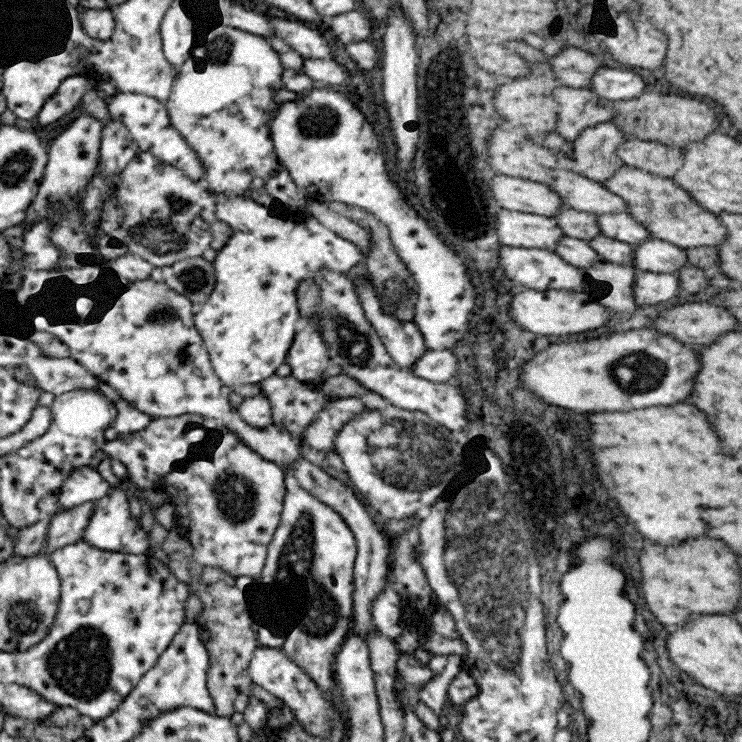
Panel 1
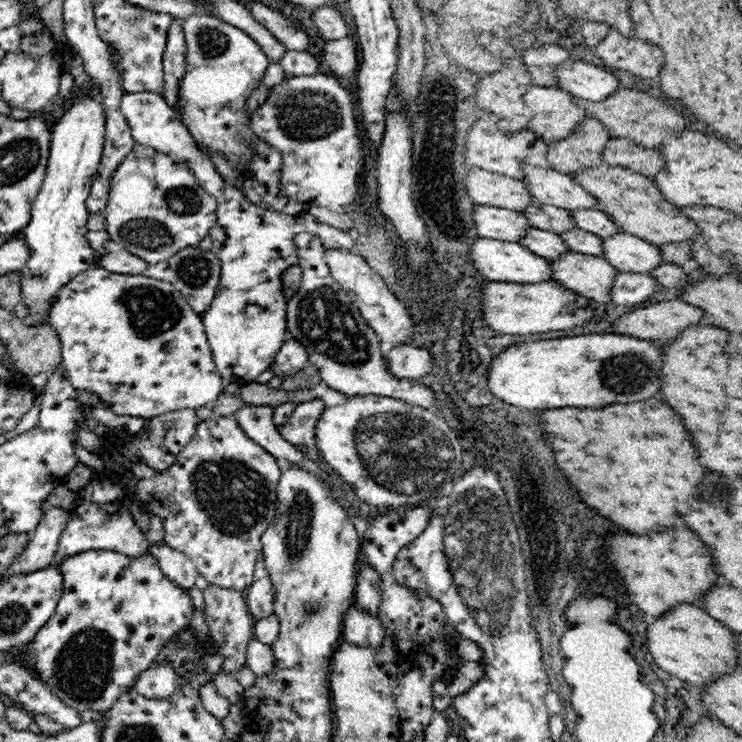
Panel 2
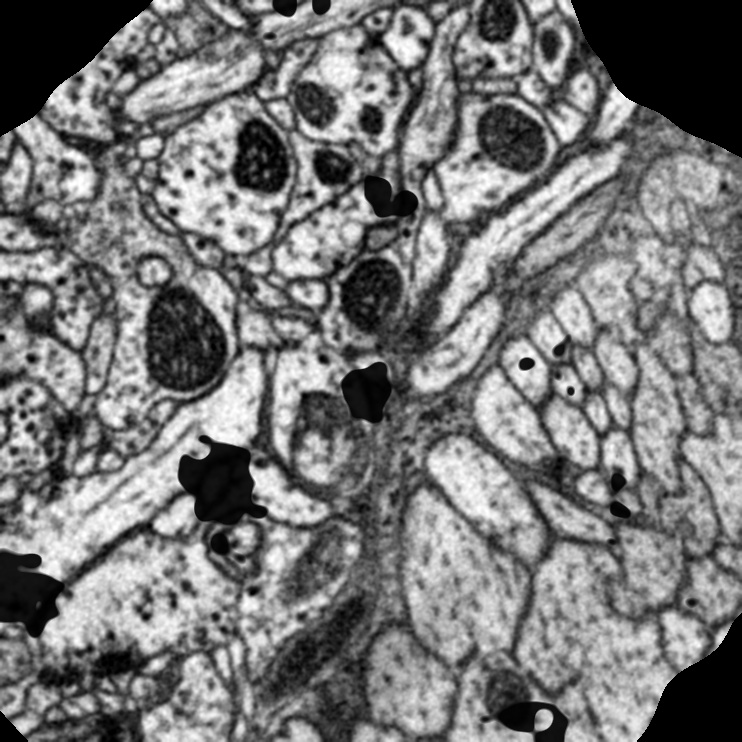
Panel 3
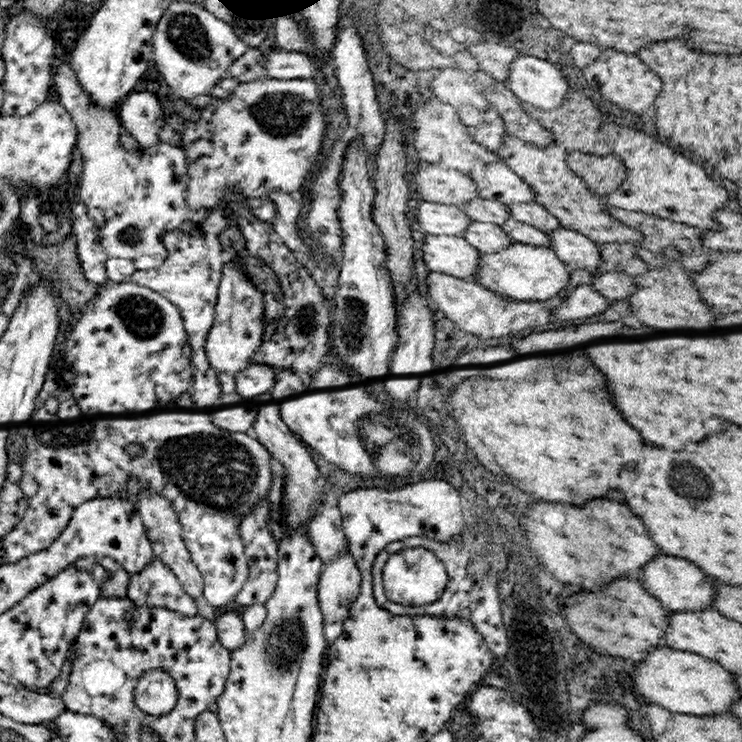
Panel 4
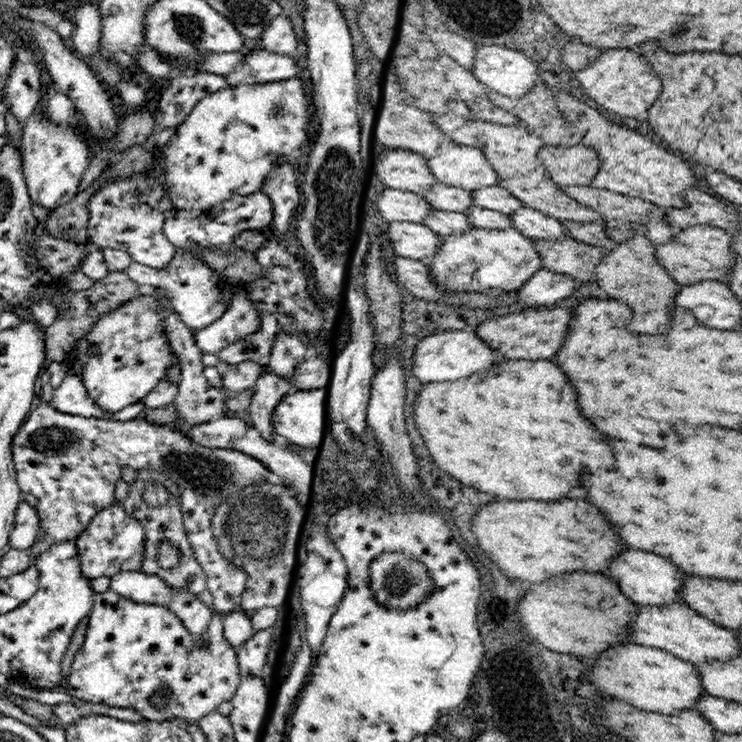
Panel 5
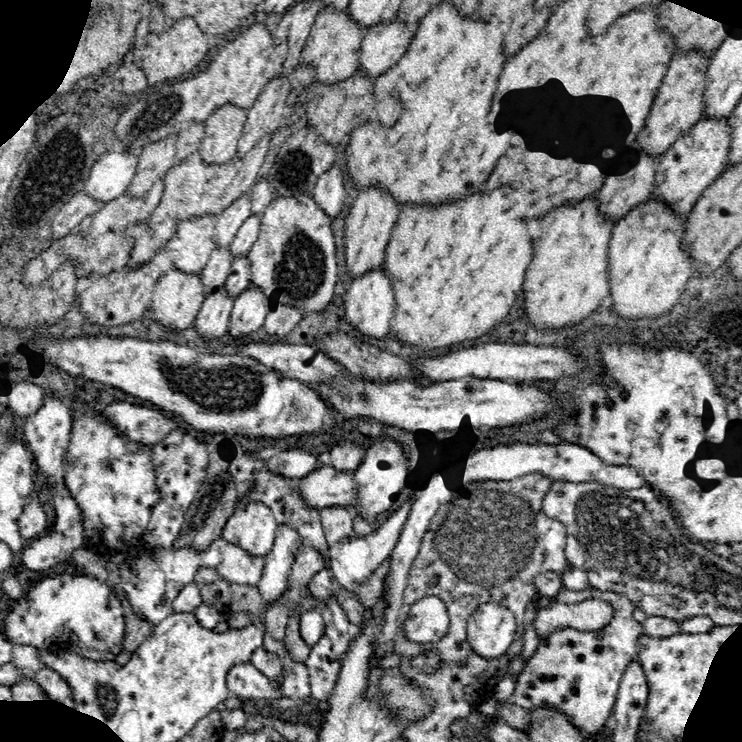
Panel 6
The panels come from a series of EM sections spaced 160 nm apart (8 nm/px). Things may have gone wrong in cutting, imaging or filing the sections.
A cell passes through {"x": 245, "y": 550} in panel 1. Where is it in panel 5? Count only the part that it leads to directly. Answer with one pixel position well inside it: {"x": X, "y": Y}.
{"x": 70, "y": 463}

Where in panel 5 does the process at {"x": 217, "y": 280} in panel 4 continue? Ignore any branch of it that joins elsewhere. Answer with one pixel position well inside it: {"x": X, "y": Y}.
{"x": 199, "y": 296}

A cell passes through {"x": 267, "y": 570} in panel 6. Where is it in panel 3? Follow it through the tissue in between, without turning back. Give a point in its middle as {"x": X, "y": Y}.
{"x": 318, "y": 247}

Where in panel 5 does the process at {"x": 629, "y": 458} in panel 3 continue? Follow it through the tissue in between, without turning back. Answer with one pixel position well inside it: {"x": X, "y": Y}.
{"x": 534, "y": 225}

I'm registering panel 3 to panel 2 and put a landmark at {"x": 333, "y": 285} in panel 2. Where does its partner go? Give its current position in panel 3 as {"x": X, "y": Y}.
{"x": 408, "y": 285}

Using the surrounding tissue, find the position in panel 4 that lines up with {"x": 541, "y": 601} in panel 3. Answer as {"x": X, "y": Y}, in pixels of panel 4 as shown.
{"x": 654, "y": 391}

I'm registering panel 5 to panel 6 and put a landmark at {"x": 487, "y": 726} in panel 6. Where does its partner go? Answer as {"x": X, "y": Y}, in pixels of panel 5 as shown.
{"x": 65, "y": 578}

